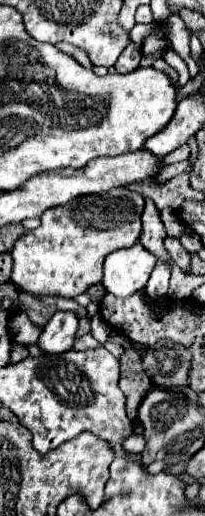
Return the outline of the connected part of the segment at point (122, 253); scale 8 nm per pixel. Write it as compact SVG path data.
M141 243L109 253L103 269L105 277L101 283L115 297L129 297L145 289L155 261L157 257L143 249Z

